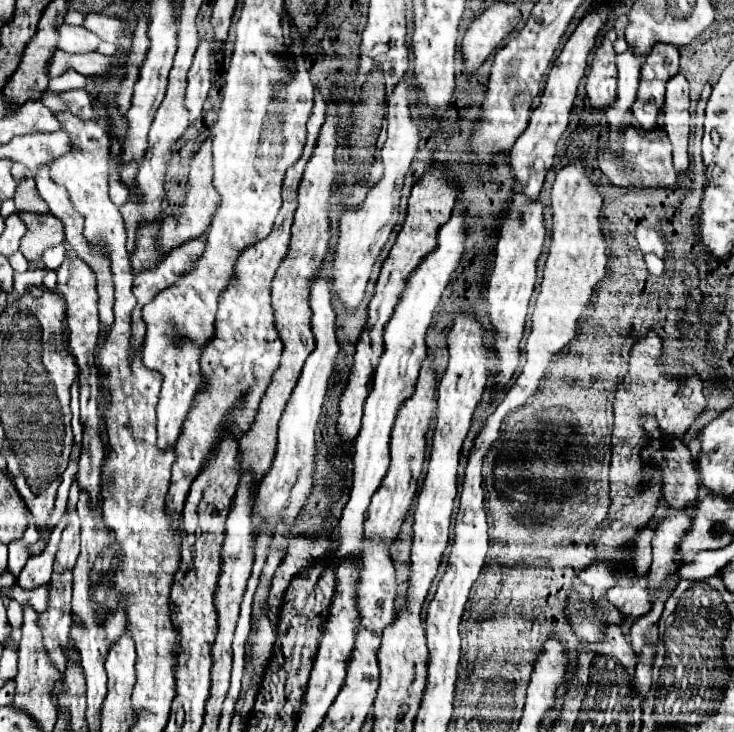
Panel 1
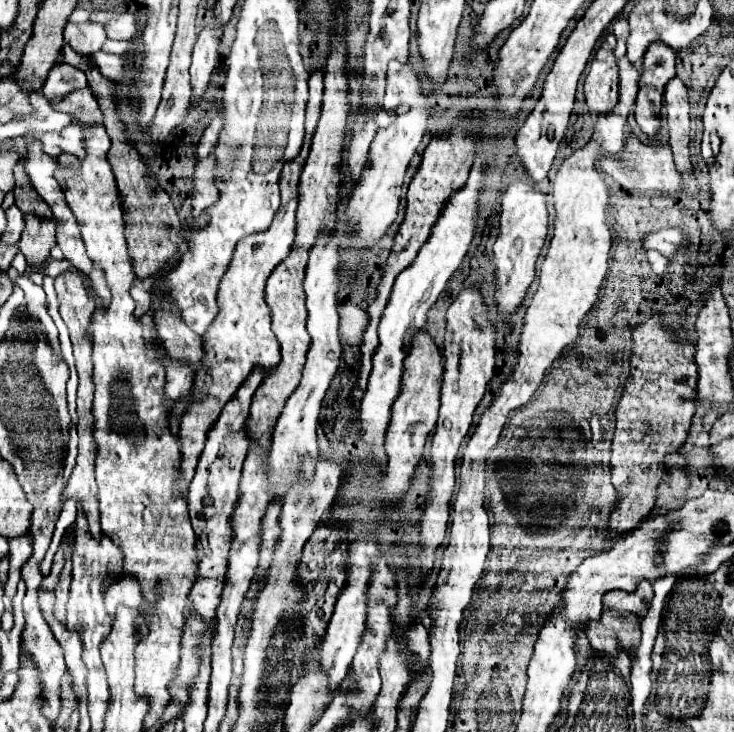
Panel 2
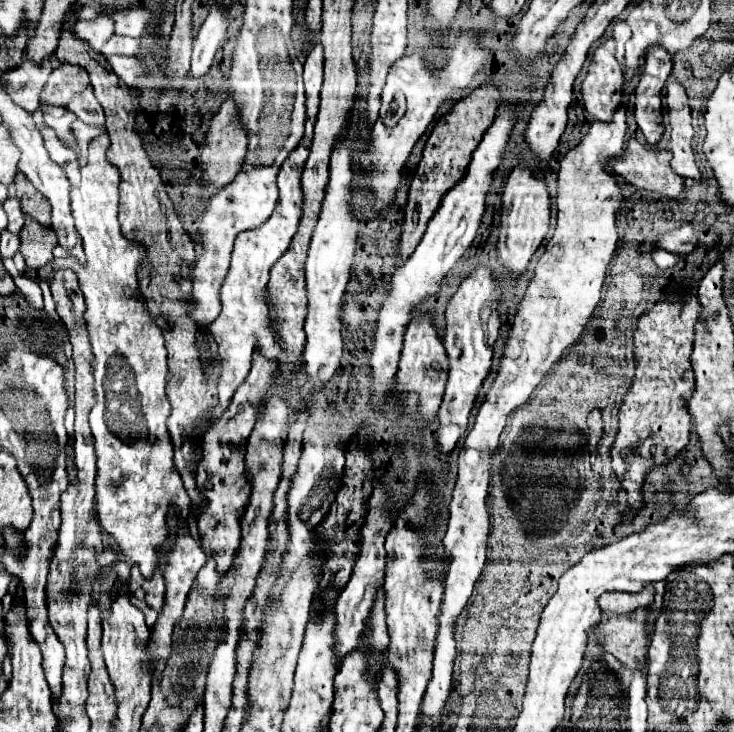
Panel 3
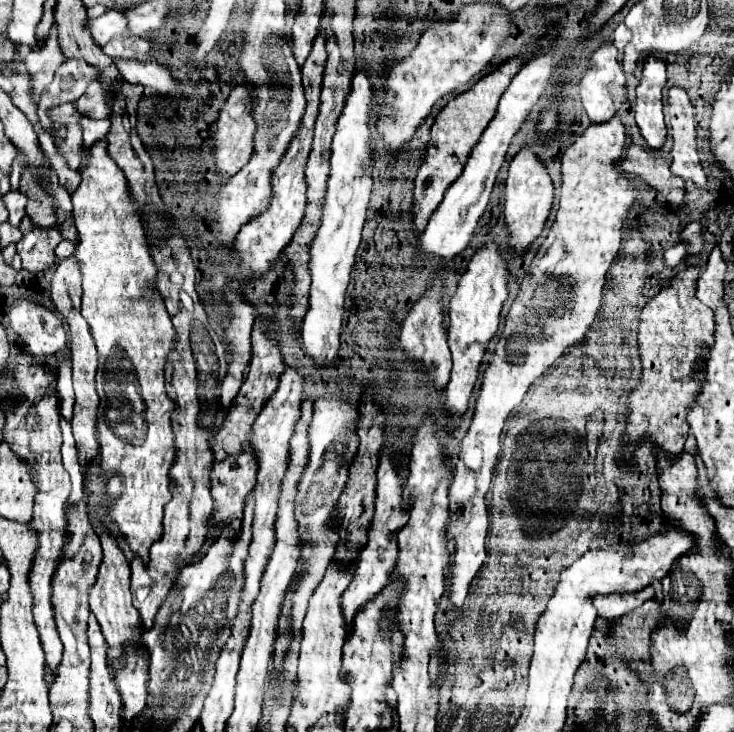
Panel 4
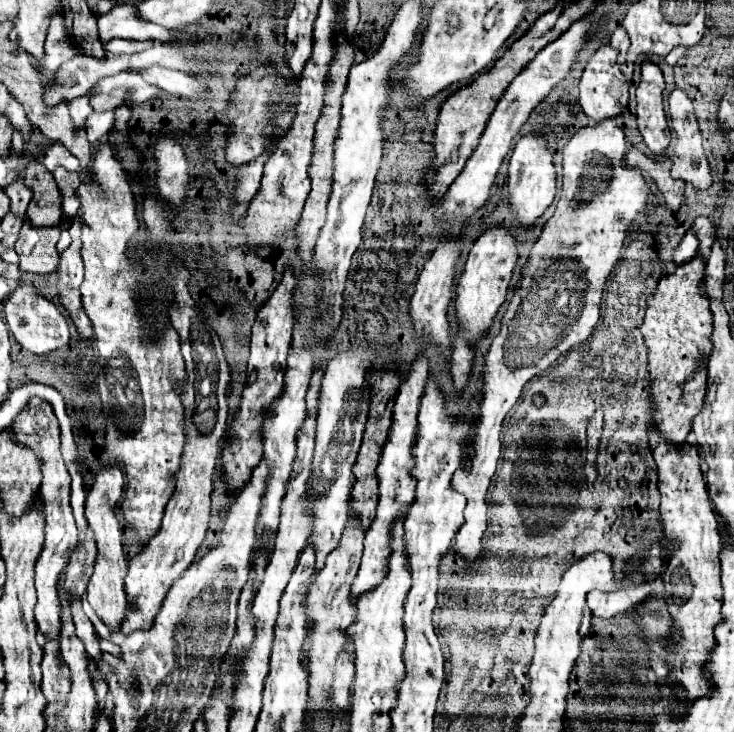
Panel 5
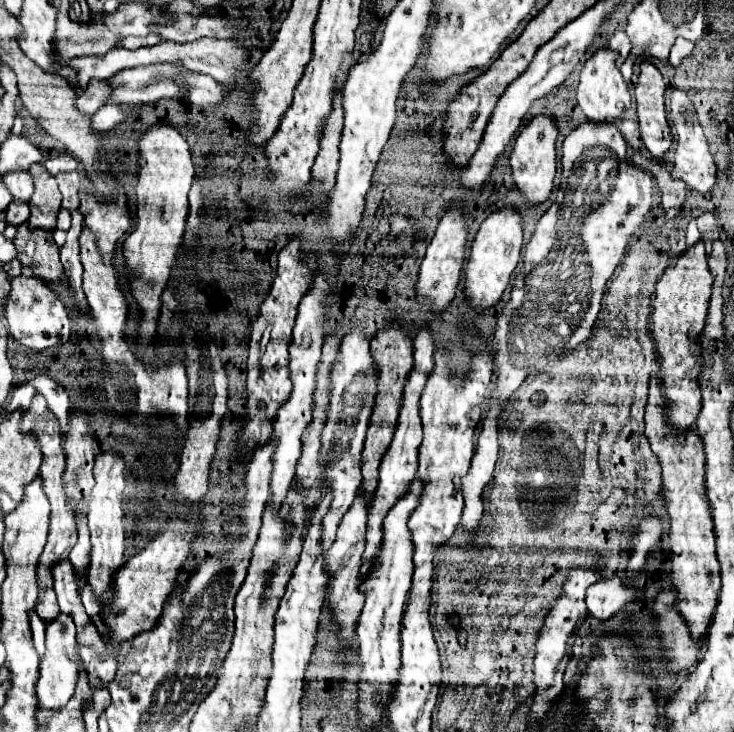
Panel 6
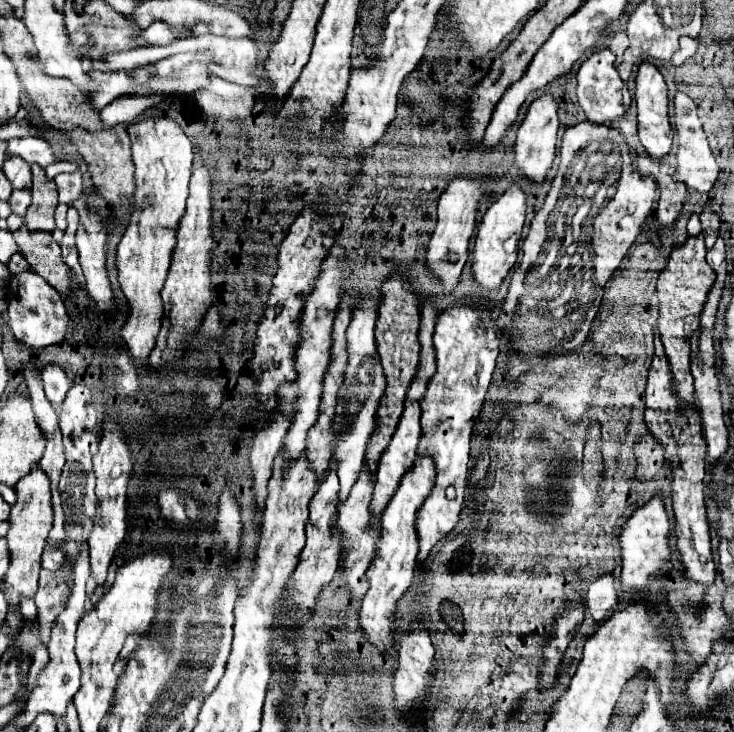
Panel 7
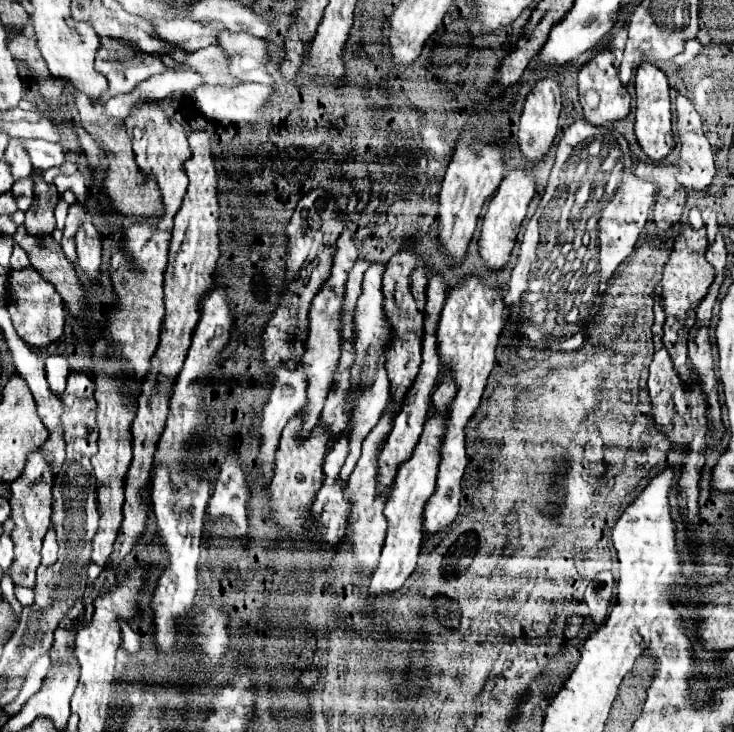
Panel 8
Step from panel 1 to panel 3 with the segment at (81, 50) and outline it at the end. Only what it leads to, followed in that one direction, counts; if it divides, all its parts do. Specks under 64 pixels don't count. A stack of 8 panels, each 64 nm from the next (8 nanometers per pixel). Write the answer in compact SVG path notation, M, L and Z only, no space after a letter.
M102 14L98 18L94 18L94 20L76 22L72 26L72 30L82 40L86 40L96 52L100 52L100 48L106 44L106 40L114 34L114 18L112 18L112 14Z

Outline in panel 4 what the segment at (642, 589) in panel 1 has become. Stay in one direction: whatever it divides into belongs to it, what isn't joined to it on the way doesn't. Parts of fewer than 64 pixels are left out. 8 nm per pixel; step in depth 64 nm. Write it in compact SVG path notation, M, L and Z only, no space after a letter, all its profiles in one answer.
M646 586L644 590L640 592L614 592L614 594L600 594L600 596L594 596L592 604L596 604L596 610L598 610L598 616L602 620L618 620L620 616L624 616L626 612L634 610L636 606L644 604L646 600L654 598L654 588L652 586Z

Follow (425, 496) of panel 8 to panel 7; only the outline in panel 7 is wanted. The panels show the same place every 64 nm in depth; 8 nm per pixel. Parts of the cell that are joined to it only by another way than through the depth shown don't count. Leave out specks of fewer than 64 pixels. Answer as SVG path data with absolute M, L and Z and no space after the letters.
M416 456L416 464L412 464L412 468L408 472L404 472L396 494L392 496L392 500L388 502L388 506L382 512L382 538L378 542L378 552L366 572L366 578L370 582L370 588L362 600L362 608L360 608L360 626L364 628L364 632L368 634L370 642L378 646L378 650L382 654L386 654L386 650L392 648L392 636L390 632L394 630L394 610L396 610L396 602L402 598L402 594L408 590L408 586L414 580L414 572L418 568L416 564L416 556L418 556L418 544L416 544L416 508L420 508L420 504L424 504L424 496L428 496L428 492L432 490L432 480L434 480L436 468L432 466L432 460L428 460L426 456Z

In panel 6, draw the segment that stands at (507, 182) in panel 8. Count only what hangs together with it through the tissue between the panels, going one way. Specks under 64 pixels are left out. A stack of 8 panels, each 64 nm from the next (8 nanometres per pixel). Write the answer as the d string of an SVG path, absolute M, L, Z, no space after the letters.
M506 204L502 208L494 208L488 218L480 224L480 230L472 242L472 252L466 266L466 284L464 292L474 304L476 310L494 306L502 292L506 290L510 276L520 260L522 248L522 214L514 204Z

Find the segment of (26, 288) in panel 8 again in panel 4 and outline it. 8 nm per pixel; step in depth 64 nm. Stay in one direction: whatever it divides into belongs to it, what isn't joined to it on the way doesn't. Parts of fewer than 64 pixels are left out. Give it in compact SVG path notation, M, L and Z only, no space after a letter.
M16 298L6 310L6 316L10 320L10 328L18 334L24 348L34 356L56 354L68 344L62 318L54 310L30 298Z

